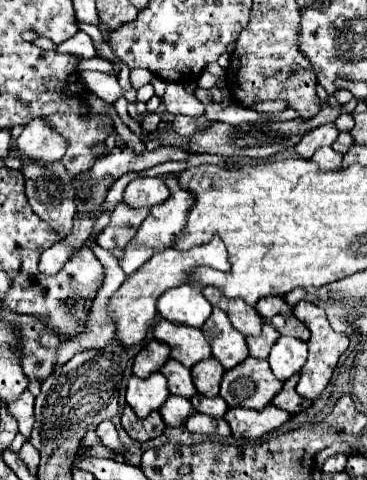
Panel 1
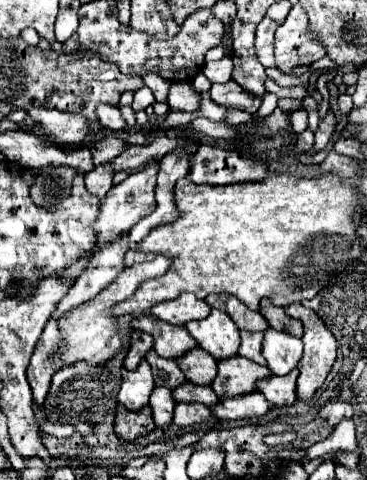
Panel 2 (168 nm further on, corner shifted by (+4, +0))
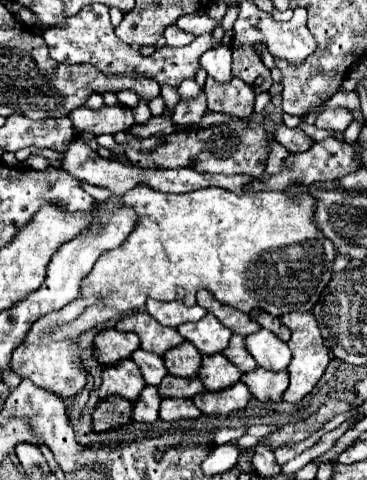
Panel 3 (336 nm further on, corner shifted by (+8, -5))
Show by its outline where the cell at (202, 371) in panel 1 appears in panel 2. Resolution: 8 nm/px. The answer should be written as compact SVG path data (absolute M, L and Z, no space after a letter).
M196 347L178 359L178 365L194 385L210 385L216 377L216 359L202 347Z

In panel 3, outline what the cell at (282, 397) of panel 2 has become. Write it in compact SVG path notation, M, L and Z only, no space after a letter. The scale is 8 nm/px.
M254 368L252 372L242 374L244 382L254 398L260 402L278 402L282 400L284 390L288 388L288 372L272 372L264 368Z

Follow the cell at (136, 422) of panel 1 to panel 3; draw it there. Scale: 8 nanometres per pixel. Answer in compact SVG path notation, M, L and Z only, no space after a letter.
M108 396L106 400L100 400L98 406L92 410L92 428L94 432L106 432L110 428L122 426L132 422L132 402L120 398L120 396Z

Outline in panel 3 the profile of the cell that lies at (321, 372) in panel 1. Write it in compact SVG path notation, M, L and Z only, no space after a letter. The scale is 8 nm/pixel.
M290 312L290 314L280 316L280 322L286 328L290 328L290 332L292 332L292 338L288 340L288 348L292 350L292 360L290 360L288 368L286 368L288 376L290 376L290 384L288 384L282 400L300 402L306 394L312 392L312 388L316 386L316 382L324 374L324 370L326 370L326 366L330 362L330 356L328 356L328 350L324 346L318 322L316 322L312 312Z

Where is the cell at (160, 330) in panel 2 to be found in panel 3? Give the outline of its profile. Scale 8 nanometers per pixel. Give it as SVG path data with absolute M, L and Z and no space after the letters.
M148 312L128 314L116 322L116 330L120 332L134 332L140 338L140 348L162 356L168 348L180 346L184 338L174 328L166 328L158 324Z

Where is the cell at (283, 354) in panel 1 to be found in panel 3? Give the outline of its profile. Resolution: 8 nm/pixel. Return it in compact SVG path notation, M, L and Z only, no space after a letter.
M260 328L254 334L244 336L244 346L254 356L258 366L262 366L266 370L274 370L274 372L286 370L288 362L292 358L288 344L264 328Z

